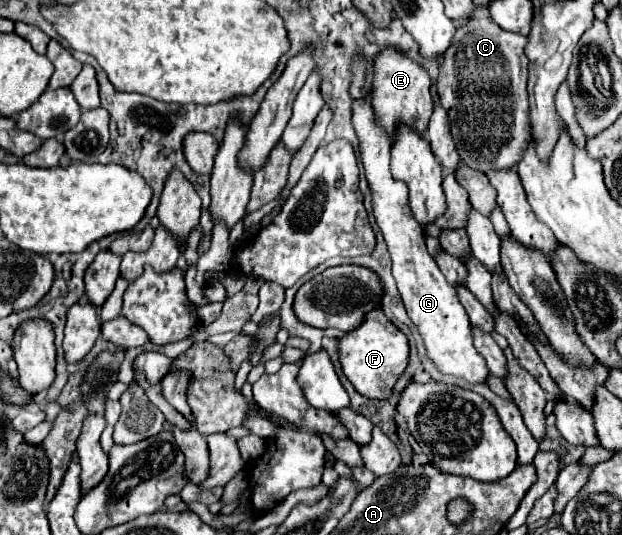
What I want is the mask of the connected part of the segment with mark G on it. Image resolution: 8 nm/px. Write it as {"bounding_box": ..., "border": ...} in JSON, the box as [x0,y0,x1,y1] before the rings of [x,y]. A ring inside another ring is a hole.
{"bounding_box":[353,58,489,384],"border":[[[357,58],[353,62],[353,126],[359,136],[359,150],[361,150],[361,162],[365,166],[365,176],[373,192],[373,210],[377,224],[385,236],[391,260],[393,260],[393,276],[401,294],[401,300],[405,304],[405,310],[411,318],[411,322],[417,326],[423,344],[427,348],[429,360],[435,364],[435,368],[441,374],[463,378],[471,384],[487,382],[489,370],[483,362],[483,356],[475,350],[473,338],[471,338],[471,324],[467,318],[467,312],[463,310],[457,290],[447,284],[445,276],[441,274],[437,262],[429,256],[425,248],[425,236],[417,220],[407,210],[407,186],[399,180],[393,180],[389,170],[389,148],[391,142],[387,134],[375,124],[371,102],[363,100],[361,84],[365,76],[363,58]]]}

